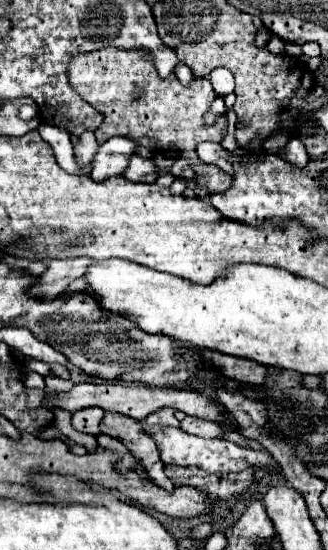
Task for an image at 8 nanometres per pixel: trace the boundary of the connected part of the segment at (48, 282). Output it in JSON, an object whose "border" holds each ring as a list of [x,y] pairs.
{"border":[[[78,257],[78,259],[54,259],[44,275],[38,277],[38,285],[32,287],[32,293],[44,299],[54,299],[60,293],[66,291],[66,287],[82,277],[88,267],[92,265],[90,257]]]}

